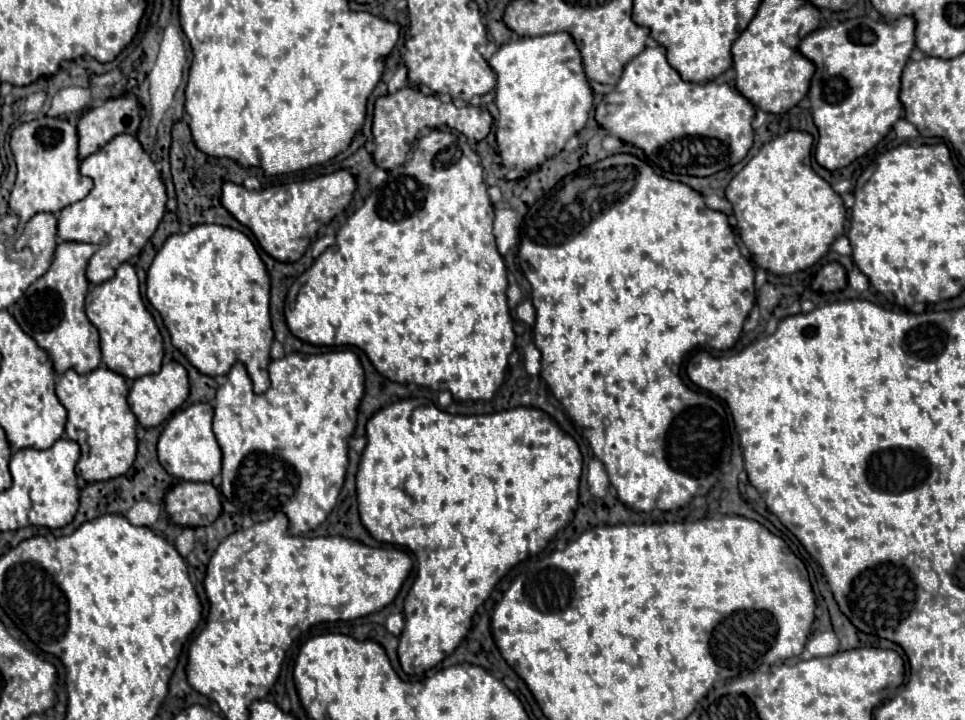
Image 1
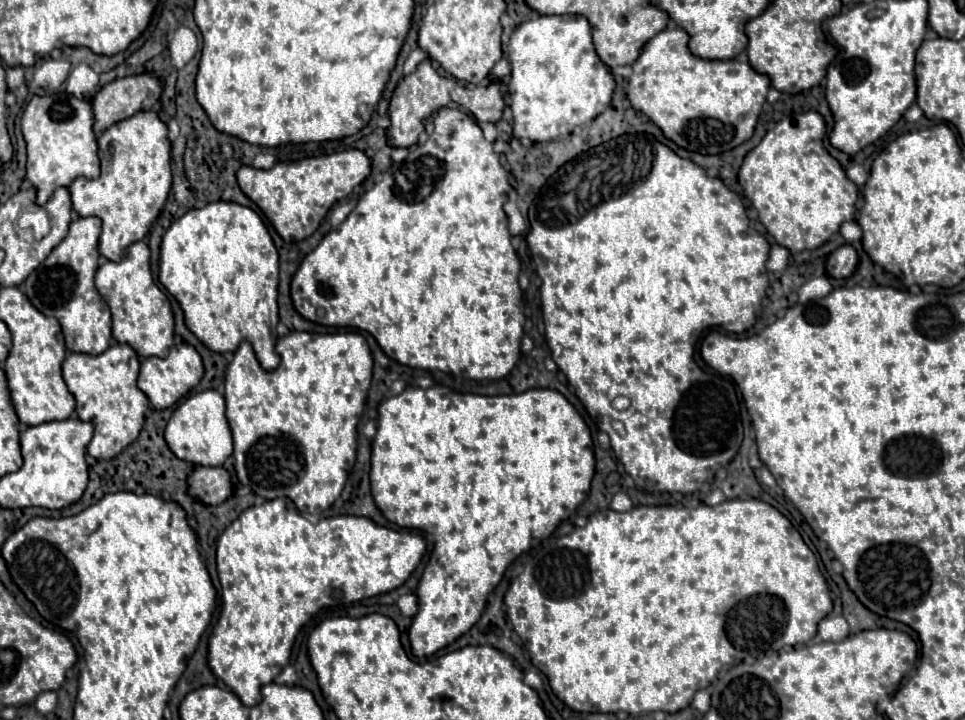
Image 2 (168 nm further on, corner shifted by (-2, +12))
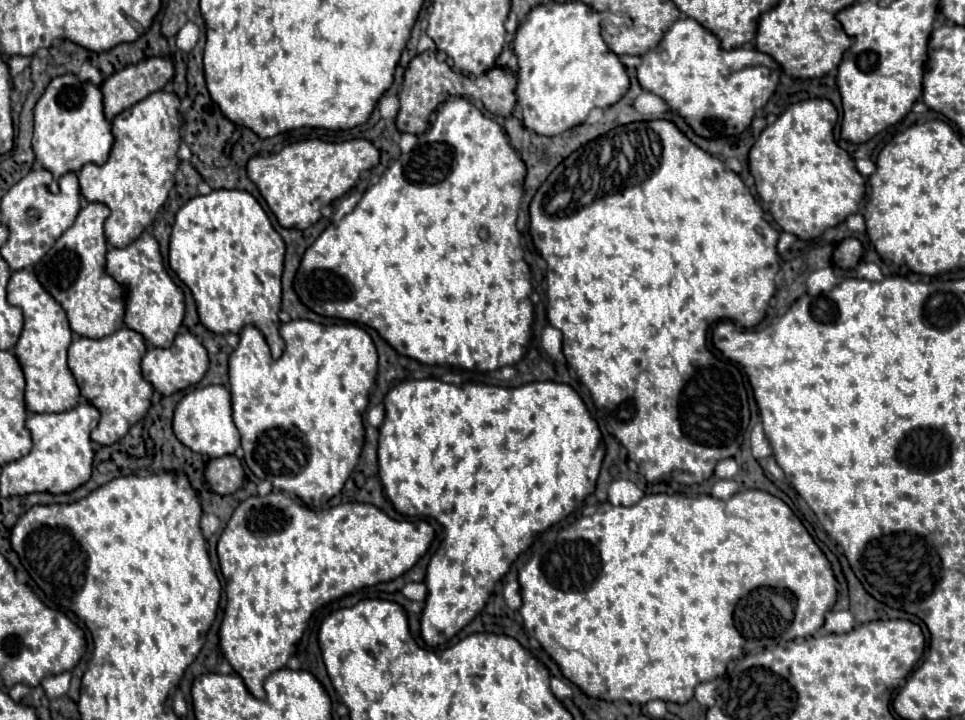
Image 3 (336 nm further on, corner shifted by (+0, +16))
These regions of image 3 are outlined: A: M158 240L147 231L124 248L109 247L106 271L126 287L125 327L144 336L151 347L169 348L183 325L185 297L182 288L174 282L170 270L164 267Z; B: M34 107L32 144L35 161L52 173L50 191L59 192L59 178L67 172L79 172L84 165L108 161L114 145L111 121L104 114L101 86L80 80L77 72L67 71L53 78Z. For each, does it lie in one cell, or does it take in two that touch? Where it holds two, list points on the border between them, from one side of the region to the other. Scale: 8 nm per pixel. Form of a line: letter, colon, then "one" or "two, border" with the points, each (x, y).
A: one
B: one

